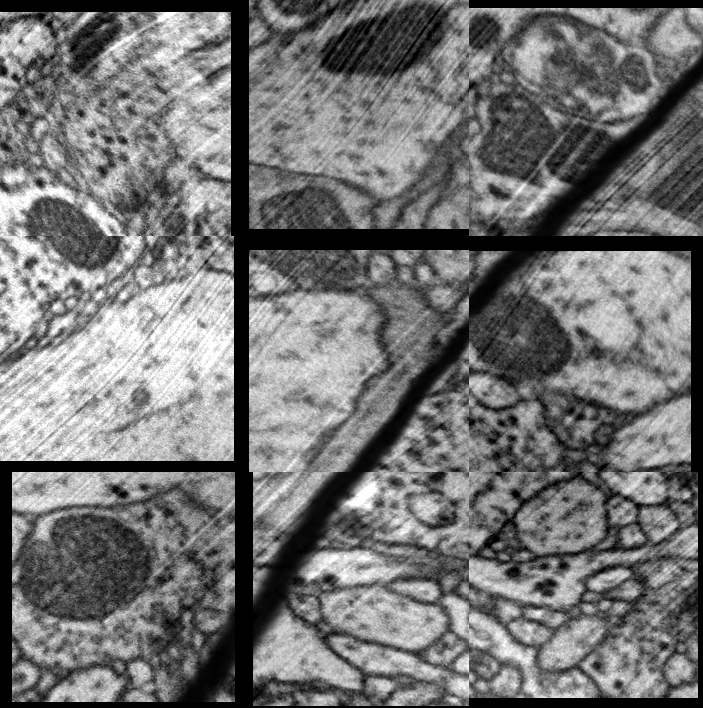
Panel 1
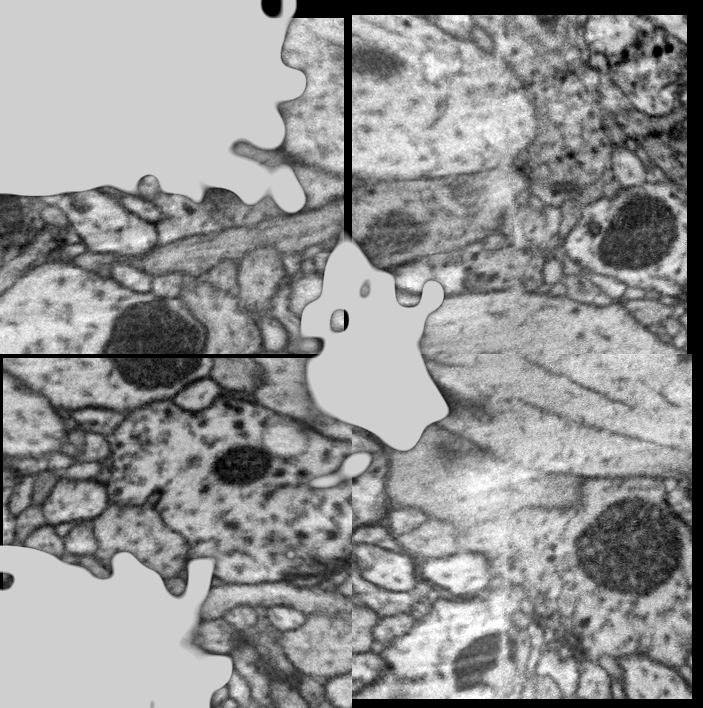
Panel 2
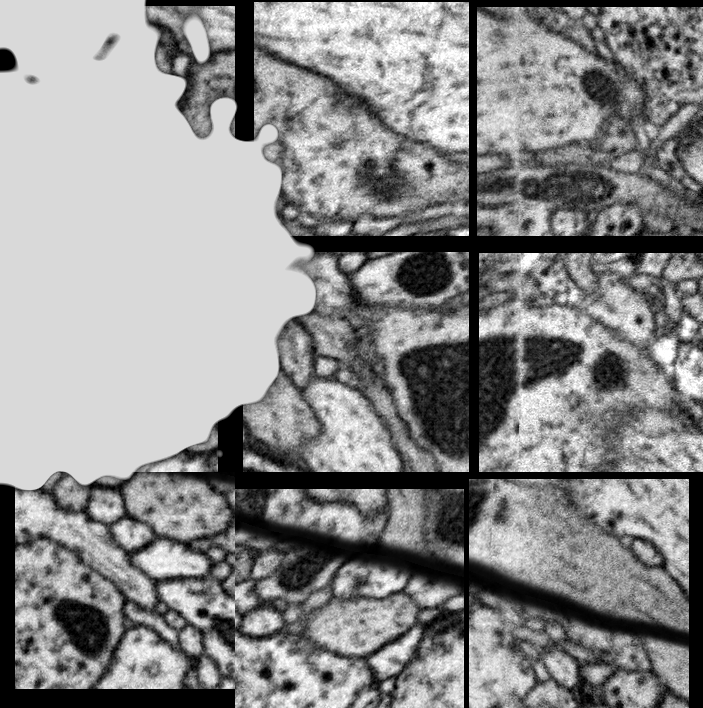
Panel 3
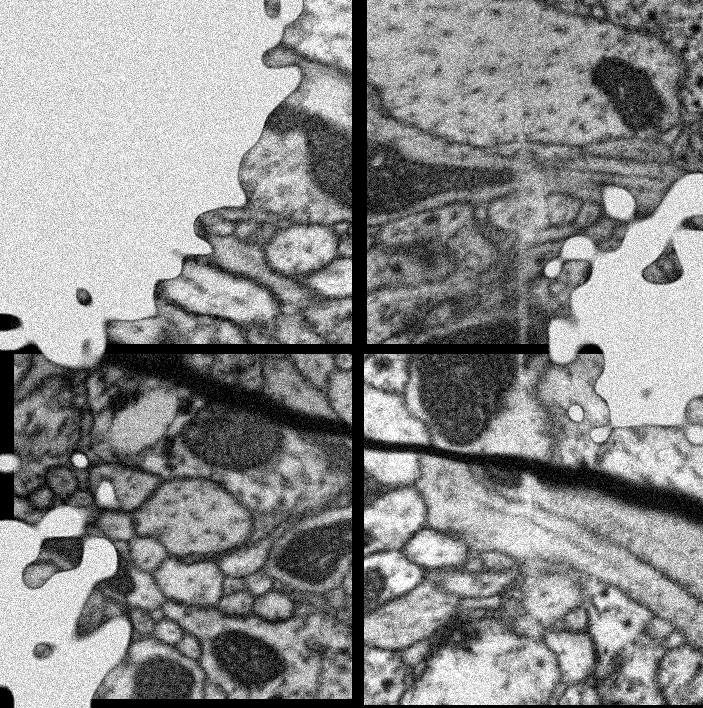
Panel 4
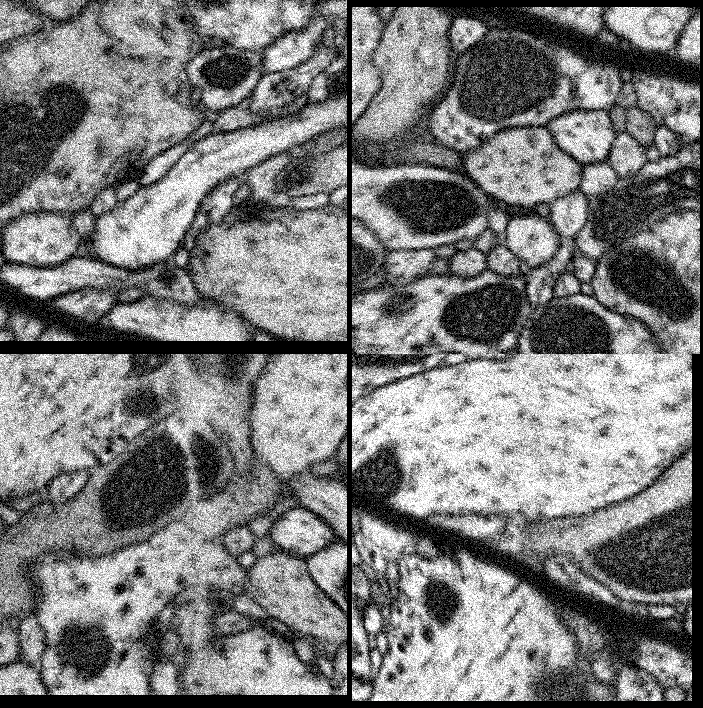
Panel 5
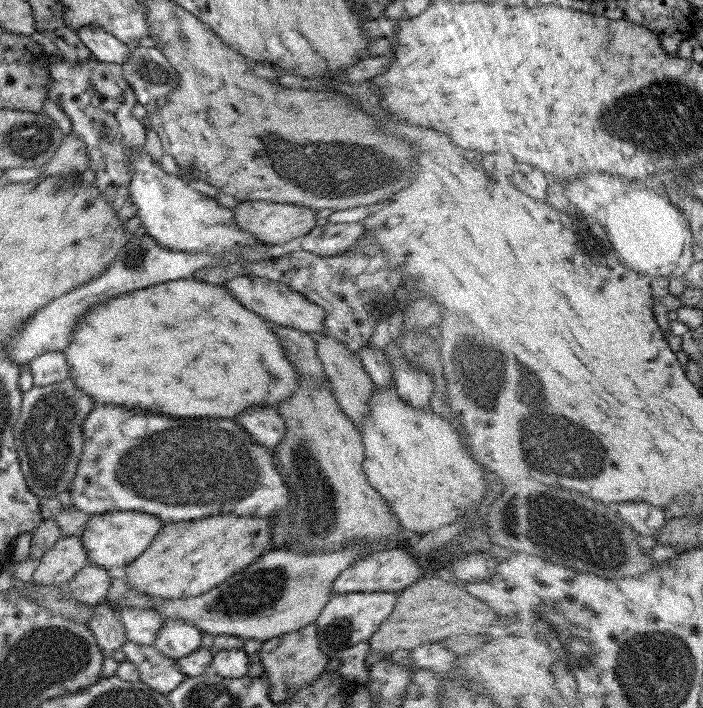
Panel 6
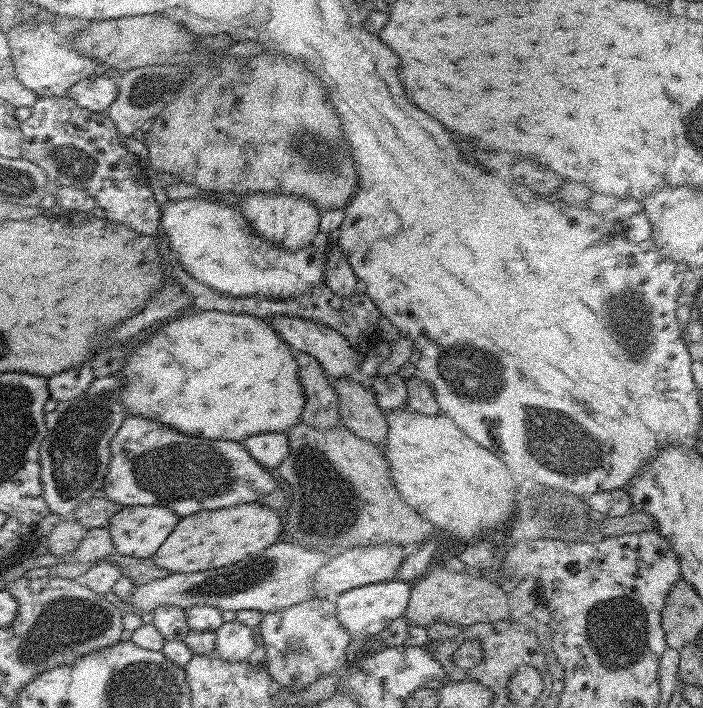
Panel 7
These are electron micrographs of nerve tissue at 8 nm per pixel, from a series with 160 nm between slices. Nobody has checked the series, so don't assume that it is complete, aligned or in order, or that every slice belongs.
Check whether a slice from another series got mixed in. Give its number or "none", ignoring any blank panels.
none

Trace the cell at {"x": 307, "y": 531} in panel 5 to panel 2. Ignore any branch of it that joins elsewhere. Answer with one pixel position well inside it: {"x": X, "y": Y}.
{"x": 463, "y": 574}

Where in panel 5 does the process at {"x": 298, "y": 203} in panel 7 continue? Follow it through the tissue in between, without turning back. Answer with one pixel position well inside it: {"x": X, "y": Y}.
{"x": 46, "y": 240}

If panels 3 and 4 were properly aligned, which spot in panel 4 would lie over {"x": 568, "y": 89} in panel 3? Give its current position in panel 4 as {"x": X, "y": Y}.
{"x": 574, "y": 76}

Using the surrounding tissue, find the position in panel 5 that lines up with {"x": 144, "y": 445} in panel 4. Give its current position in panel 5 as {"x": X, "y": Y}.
{"x": 574, "y": 88}

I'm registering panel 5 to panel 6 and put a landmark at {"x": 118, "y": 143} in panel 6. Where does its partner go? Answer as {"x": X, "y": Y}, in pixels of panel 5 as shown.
{"x": 215, "y": 160}

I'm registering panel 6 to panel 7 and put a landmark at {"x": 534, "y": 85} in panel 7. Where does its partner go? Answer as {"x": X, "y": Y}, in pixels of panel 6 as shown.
{"x": 515, "y": 92}

